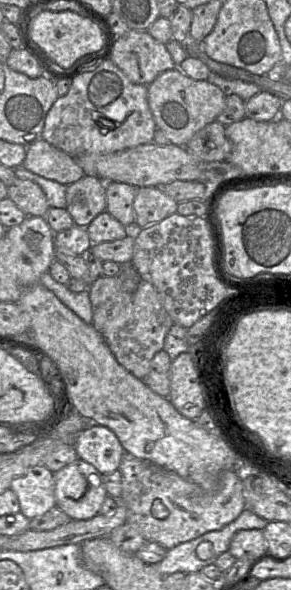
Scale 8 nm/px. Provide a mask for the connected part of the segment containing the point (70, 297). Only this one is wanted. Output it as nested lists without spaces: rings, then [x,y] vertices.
[[[49,271],[41,276],[40,283],[53,292],[65,306],[85,323],[92,324],[92,305],[88,289],[80,293],[71,292],[66,284],[55,281]]]

